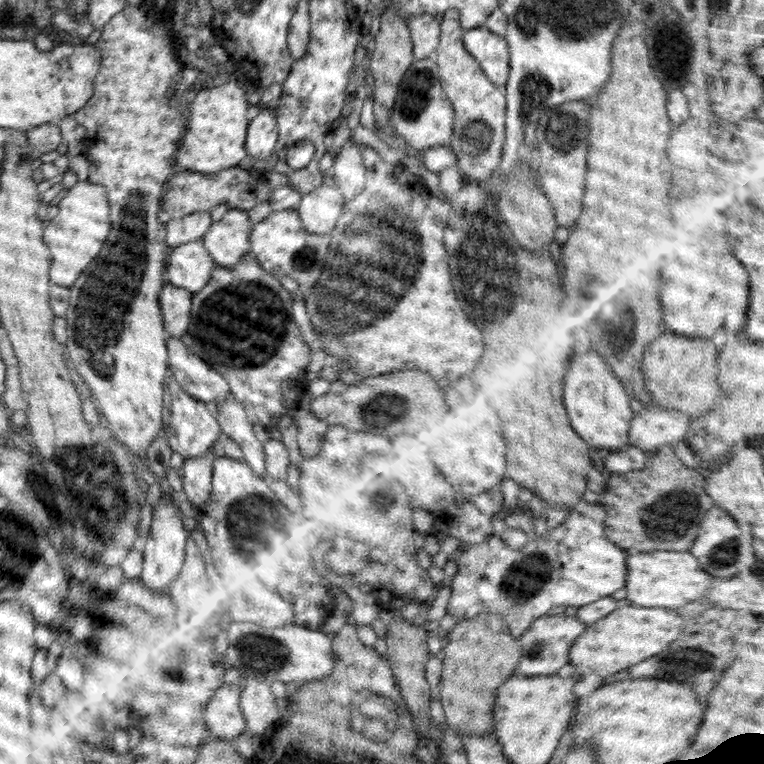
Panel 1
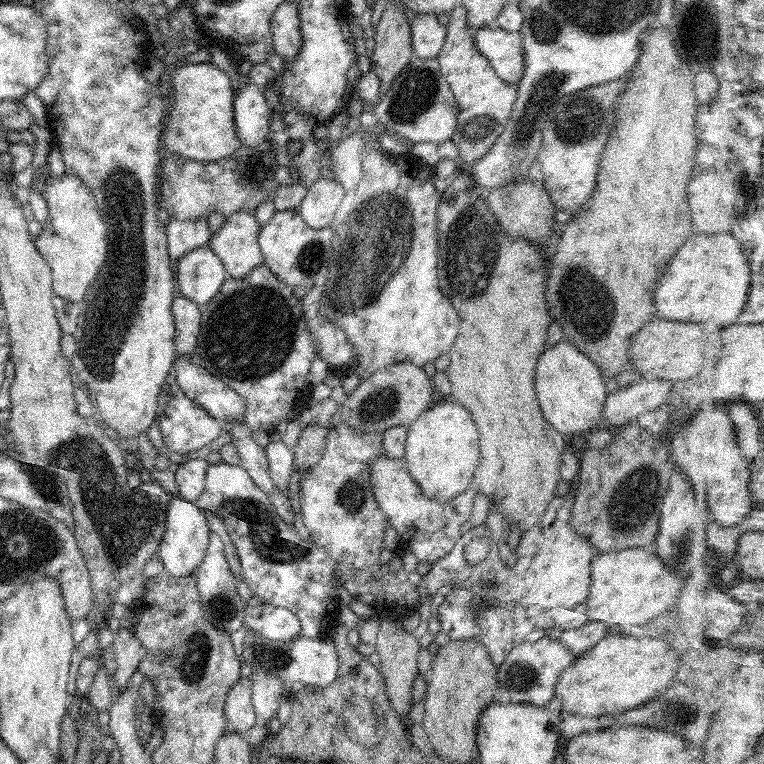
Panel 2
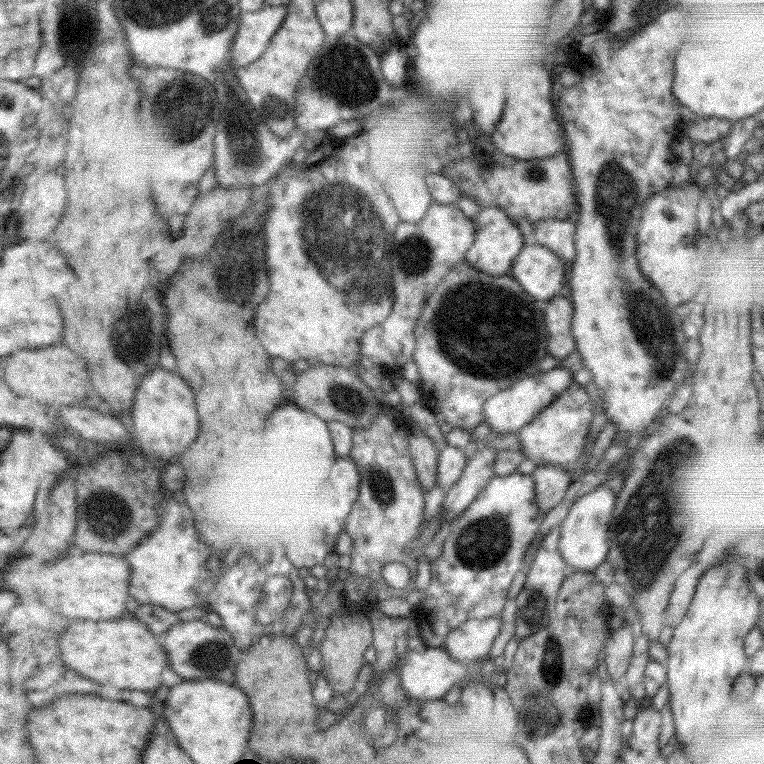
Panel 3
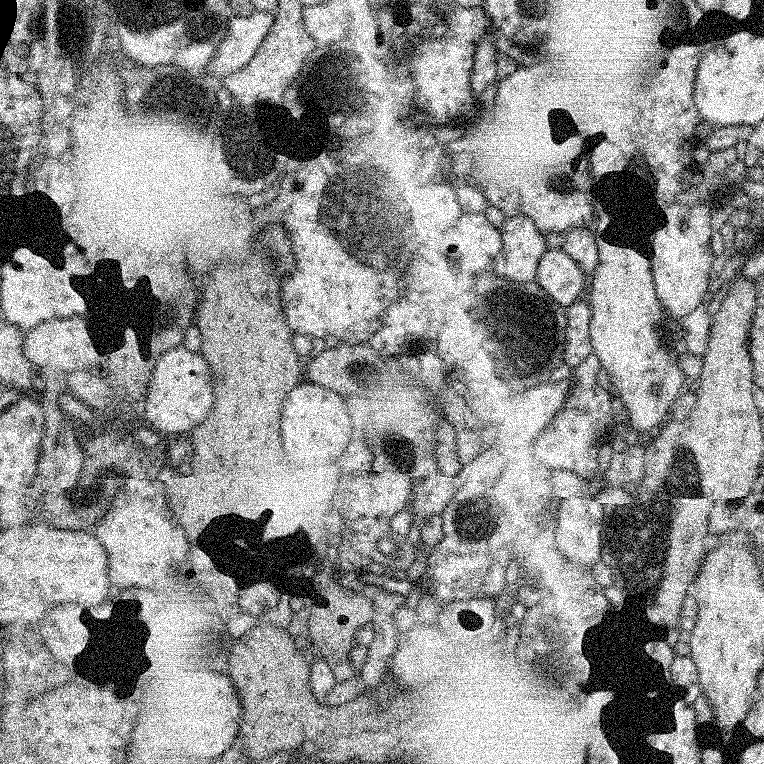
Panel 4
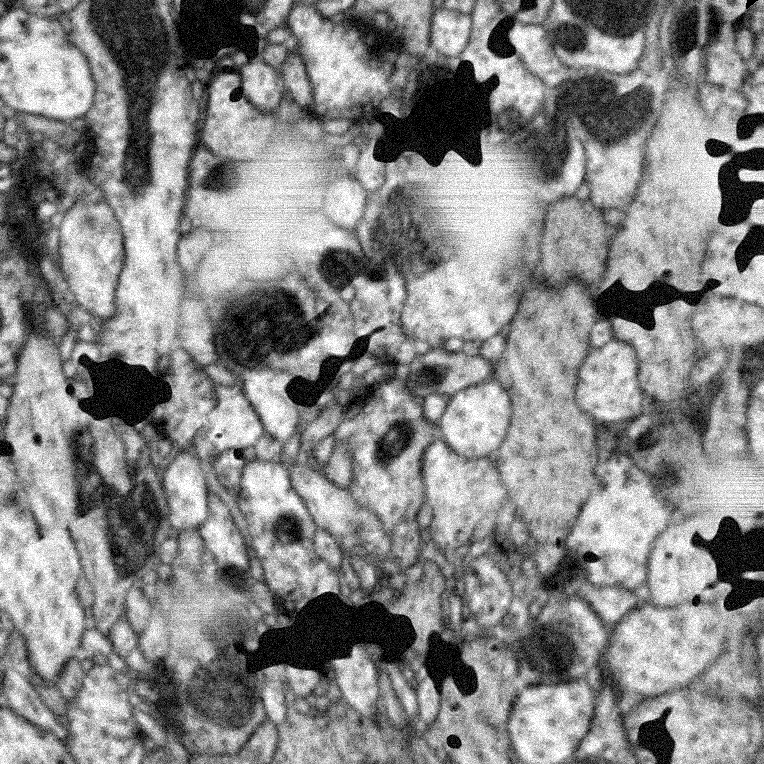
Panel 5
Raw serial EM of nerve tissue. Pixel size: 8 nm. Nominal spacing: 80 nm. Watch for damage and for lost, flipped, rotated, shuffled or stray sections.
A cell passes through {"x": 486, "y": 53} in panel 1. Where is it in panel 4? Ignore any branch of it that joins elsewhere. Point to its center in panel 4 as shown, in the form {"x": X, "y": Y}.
{"x": 244, "y": 35}

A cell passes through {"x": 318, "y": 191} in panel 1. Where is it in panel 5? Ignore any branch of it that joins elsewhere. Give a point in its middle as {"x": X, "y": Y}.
{"x": 344, "y": 202}

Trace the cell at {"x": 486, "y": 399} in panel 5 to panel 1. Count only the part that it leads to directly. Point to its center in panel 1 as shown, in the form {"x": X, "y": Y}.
{"x": 466, "y": 440}

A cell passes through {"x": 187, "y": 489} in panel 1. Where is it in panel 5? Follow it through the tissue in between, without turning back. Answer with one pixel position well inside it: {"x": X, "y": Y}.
{"x": 227, "y": 469}

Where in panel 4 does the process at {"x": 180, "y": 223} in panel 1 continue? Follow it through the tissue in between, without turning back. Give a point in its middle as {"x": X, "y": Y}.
{"x": 579, "y": 244}

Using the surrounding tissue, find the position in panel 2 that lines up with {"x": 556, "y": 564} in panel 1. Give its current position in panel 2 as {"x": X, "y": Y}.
{"x": 511, "y": 574}

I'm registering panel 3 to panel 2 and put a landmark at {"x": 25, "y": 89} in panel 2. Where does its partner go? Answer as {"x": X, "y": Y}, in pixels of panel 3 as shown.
{"x": 701, "y": 104}

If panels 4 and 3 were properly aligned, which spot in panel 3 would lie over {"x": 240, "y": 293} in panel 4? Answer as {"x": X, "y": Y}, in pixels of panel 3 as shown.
{"x": 203, "y": 313}

